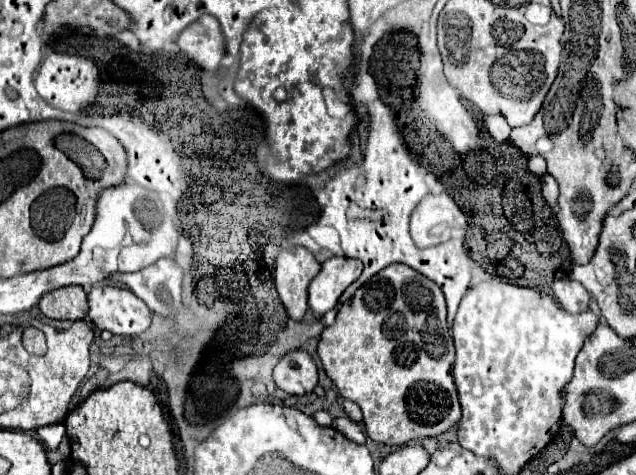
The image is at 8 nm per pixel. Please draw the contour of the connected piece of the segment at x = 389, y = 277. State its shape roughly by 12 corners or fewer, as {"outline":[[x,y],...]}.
{"outline":[[391,264],[317,346],[367,436],[459,424],[443,292]]}

